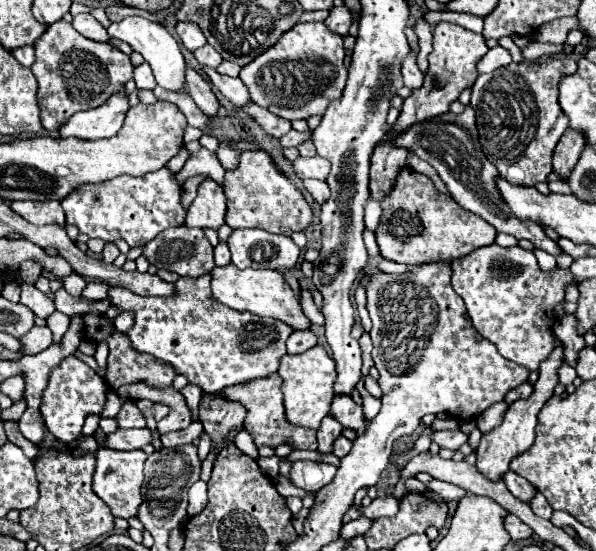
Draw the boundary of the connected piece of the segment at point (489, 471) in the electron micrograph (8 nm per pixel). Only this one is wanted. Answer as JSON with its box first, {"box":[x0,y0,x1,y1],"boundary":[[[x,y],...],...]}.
{"box":[476,344,564,480],"boundary":[[[564,344],[556,346],[552,350],[552,356],[548,356],[548,360],[544,360],[544,364],[540,364],[540,368],[538,368],[540,376],[538,376],[536,384],[534,384],[532,396],[526,398],[526,400],[516,400],[514,404],[510,404],[508,410],[506,410],[506,414],[504,414],[502,424],[496,426],[496,428],[492,428],[490,432],[482,434],[480,446],[476,450],[476,456],[478,456],[476,466],[478,466],[480,472],[484,472],[484,476],[488,476],[492,480],[498,480],[500,476],[504,476],[504,472],[508,472],[510,460],[532,446],[534,436],[536,436],[538,412],[544,406],[544,402],[548,398],[552,398],[552,394],[554,394],[554,386],[558,384],[558,368],[562,366],[562,362],[564,362]]]}

